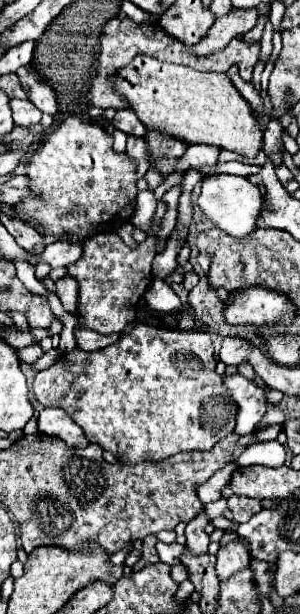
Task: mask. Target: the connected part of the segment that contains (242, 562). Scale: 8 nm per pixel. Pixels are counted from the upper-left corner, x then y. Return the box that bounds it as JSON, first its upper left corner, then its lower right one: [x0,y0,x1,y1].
[216,541,250,581]

